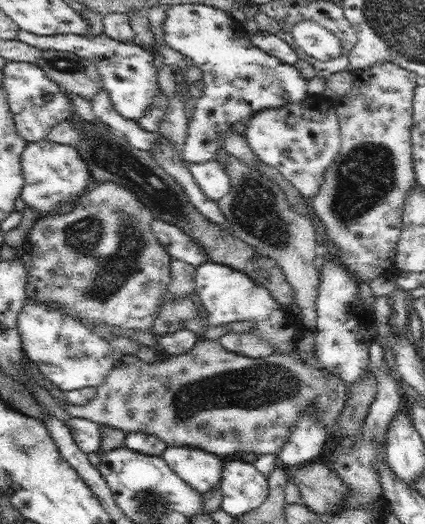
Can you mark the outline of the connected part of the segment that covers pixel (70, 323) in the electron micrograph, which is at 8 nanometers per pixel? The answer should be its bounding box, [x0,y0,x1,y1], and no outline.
[17,298,118,390]

